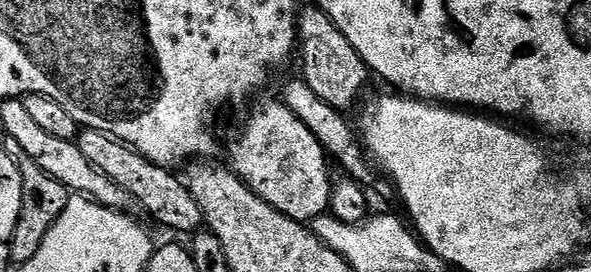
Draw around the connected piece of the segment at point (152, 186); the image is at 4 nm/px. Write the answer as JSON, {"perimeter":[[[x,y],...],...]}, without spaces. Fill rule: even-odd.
{"perimeter":[[[82,128],[76,143],[80,146],[80,154],[84,154],[84,158],[96,166],[96,170],[108,174],[116,186],[124,186],[124,190],[132,194],[135,205],[139,209],[142,207],[156,223],[174,232],[187,234],[193,234],[203,227],[202,211],[198,208],[196,198],[192,198],[185,179],[181,175],[173,176],[169,167],[154,164],[148,157],[135,152],[130,145],[95,128]]]}

